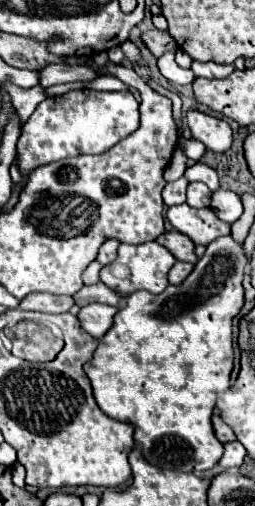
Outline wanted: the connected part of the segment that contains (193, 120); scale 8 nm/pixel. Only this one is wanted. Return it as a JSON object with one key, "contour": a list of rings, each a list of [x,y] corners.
{"contour":[[[189,110],[185,114],[187,126],[191,128],[191,134],[195,140],[203,142],[213,152],[227,152],[231,148],[231,126],[215,116],[203,114],[199,110]]]}

